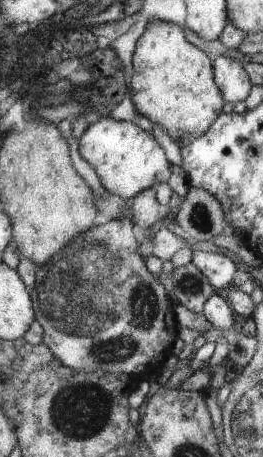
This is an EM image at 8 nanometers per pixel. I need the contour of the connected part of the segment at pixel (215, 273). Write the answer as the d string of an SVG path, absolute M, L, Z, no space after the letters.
M195 251L192 263L208 278L215 290L228 288L236 277L237 265L219 253Z

